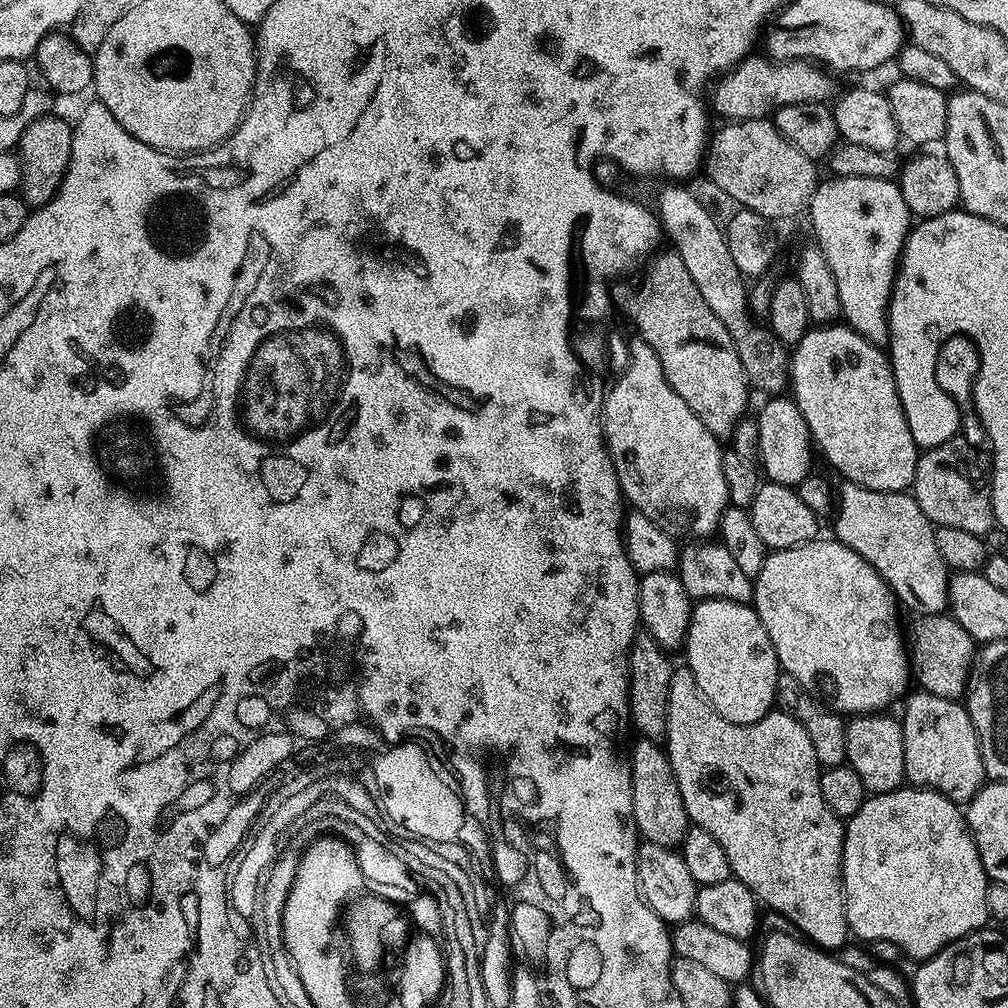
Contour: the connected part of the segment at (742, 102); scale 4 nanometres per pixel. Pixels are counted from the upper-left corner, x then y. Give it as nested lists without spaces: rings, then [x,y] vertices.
[[[756,55],[745,56],[715,81],[716,89],[712,92],[710,108],[713,113],[716,111],[718,115],[725,116],[725,121],[763,120],[771,117],[776,109],[792,103],[828,100],[827,96],[832,92],[833,77],[827,71],[821,70],[811,62],[773,62],[768,58],[762,60]]]

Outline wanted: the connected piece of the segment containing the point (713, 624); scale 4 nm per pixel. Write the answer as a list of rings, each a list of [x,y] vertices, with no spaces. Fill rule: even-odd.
[[[701,600],[692,609],[688,617],[686,631],[682,641],[682,653],[686,667],[694,674],[696,688],[707,700],[709,706],[722,718],[735,724],[753,724],[767,712],[773,711],[776,704],[776,683],[782,671],[776,660],[776,651],[758,618],[751,603],[739,604],[729,600]]]

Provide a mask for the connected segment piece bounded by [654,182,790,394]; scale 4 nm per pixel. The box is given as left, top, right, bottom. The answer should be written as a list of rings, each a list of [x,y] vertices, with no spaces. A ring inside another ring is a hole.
[[[676,182],[665,183],[665,188],[656,196],[655,215],[666,240],[669,240],[671,251],[682,258],[690,278],[694,278],[694,286],[698,286],[698,294],[702,294],[702,302],[718,314],[722,326],[730,334],[736,353],[742,362],[744,375],[753,389],[761,388],[764,394],[780,394],[790,384],[790,356],[785,345],[781,344],[767,327],[755,324],[753,317],[746,309],[748,297],[746,284],[741,279],[740,271],[730,262],[730,250],[724,241],[724,228],[716,225],[716,220],[696,201],[692,192]]]

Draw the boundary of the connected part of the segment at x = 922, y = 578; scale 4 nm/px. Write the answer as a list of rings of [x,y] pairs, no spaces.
[[[851,482],[841,485],[834,504],[835,539],[857,552],[912,614],[943,613],[948,608],[950,569],[942,562],[938,546],[934,546],[936,528],[922,514],[922,506],[918,506],[915,496],[908,492],[879,492]]]

